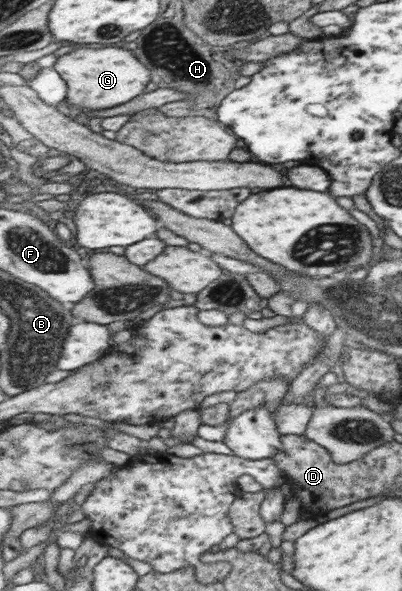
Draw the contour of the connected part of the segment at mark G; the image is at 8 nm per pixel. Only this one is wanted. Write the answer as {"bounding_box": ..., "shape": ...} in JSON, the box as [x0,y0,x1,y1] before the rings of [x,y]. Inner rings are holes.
{"bounding_box":[53,46,149,112],"shape":[[[106,46],[102,48],[77,49],[73,53],[58,57],[53,67],[61,73],[68,85],[68,99],[64,109],[74,112],[113,109],[139,98],[149,83],[149,68],[133,53],[123,47]]]}

